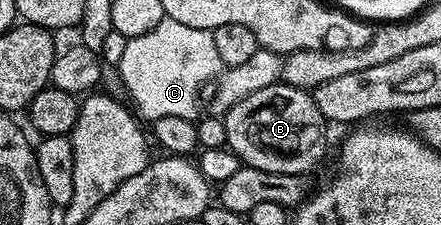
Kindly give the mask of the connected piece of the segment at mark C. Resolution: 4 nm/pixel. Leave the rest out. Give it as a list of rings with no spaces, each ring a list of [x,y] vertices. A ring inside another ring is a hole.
[[[166,17],[157,29],[128,39],[125,53],[117,64],[122,90],[132,99],[134,110],[147,121],[157,117],[195,119],[200,114],[199,90],[206,83],[214,84],[224,70],[210,31],[193,29]]]

